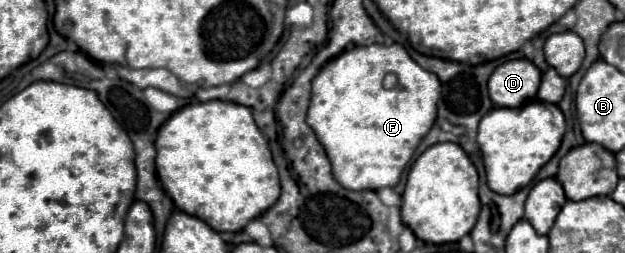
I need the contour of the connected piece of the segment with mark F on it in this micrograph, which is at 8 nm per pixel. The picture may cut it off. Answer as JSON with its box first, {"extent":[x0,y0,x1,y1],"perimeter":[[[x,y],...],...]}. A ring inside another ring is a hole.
{"extent":[307,44,441,190],"perimeter":[[[371,44],[354,46],[343,51],[337,58],[329,60],[313,80],[313,94],[307,112],[307,124],[317,134],[323,144],[335,180],[347,190],[379,190],[385,186],[395,186],[401,172],[409,164],[417,144],[431,130],[437,118],[437,102],[441,96],[441,82],[433,72],[423,70],[401,44]],[[393,72],[399,84],[391,90],[383,88],[383,78]]]}

